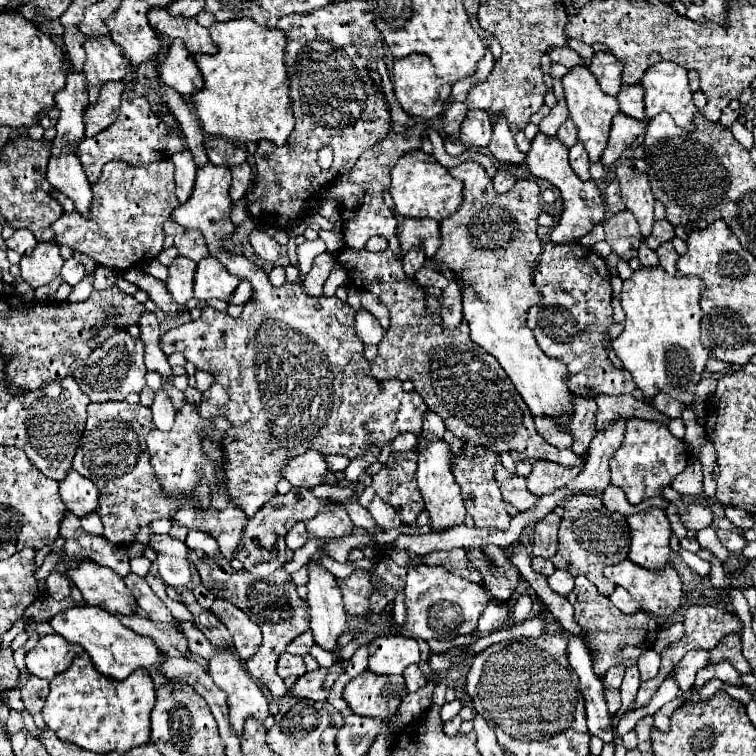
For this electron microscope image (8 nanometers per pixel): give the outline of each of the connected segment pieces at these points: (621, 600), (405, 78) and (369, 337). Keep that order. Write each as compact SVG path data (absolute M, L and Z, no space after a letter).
M615 588L615 592L609 596L609 600L625 614L633 614L639 610L639 604L635 604L633 596L625 588Z
M409 54L405 58L395 60L393 86L395 86L395 96L397 96L399 104L401 104L401 108L409 116L425 118L425 120L431 120L431 118L439 116L445 102L447 102L447 98L449 98L449 94L451 94L451 84L437 78L431 60L427 56L423 56L423 54Z
M363 308L357 312L355 332L357 332L357 336L361 338L363 344L379 344L383 334L385 334L379 320L373 314L369 314L367 310L363 310Z

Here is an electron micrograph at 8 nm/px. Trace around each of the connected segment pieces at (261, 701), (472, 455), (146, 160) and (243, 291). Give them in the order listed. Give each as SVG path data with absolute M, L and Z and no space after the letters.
M219 646L217 648L217 654L209 660L209 674L213 676L215 684L227 694L229 698L229 716L231 716L231 726L239 732L239 736L243 734L243 724L247 718L257 718L259 722L263 722L267 716L269 716L269 710L267 710L267 698L263 696L263 690L251 680L249 672L243 668L243 662L241 658L233 652L233 650L227 650L225 646Z
M463 442L463 454L453 456L453 476L461 486L461 494L467 506L467 514L475 520L477 528L497 528L507 530L511 516L507 512L507 504L499 492L499 484L495 480L495 466L499 462L499 454L491 452L489 448L467 444Z
M125 90L123 92L123 100L121 100L121 114L119 114L119 118L107 130L99 132L97 136L85 138L79 144L77 156L79 156L79 160L81 160L83 168L85 168L87 178L91 182L95 182L99 172L101 172L101 168L103 168L103 164L107 164L107 162L111 162L115 158L121 158L129 166L147 166L151 162L167 160L175 152L181 152L181 150L185 150L181 136L175 130L167 128L165 122L159 120L151 112L147 98L137 96L133 90Z
M243 280L243 282L237 286L235 294L231 296L231 304L245 304L245 300L249 300L249 298L251 298L251 292L253 292L251 284Z

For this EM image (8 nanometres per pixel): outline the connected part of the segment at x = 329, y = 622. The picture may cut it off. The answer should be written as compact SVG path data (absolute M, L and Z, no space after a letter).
M319 562L309 564L307 604L311 614L311 632L315 644L327 652L337 652L337 638L347 630L347 612L343 608L341 590L331 572L323 570Z

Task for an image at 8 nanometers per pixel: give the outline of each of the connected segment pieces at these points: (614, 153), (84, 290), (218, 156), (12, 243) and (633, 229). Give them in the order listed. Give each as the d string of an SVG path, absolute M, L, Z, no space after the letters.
M619 112L613 118L611 124L611 136L609 136L609 144L603 152L601 164L603 166L611 166L615 160L619 160L619 156L637 140L637 136L647 128L647 120L635 120L623 112Z
M85 276L85 280L81 280L81 282L71 290L67 302L81 302L81 300L87 300L87 298L91 296L91 292L93 292L91 282L93 282L93 276Z
M209 138L205 142L205 150L207 150L209 160L217 166L229 166L231 168L231 166L237 166L237 164L247 160L247 150L235 146L229 140L223 140L223 138Z
M15 230L11 238L7 238L7 248L19 252L19 254L31 254L33 248L35 248L37 240L33 236L31 230Z
M629 210L613 214L609 220L603 222L603 228L605 228L605 240L611 244L613 252L621 260L629 262L631 258L637 256L643 236L639 236L639 224Z

